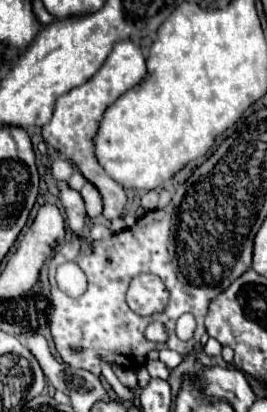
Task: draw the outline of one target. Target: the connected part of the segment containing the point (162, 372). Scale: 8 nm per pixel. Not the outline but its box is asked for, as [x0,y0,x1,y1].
[145,360,171,380]

